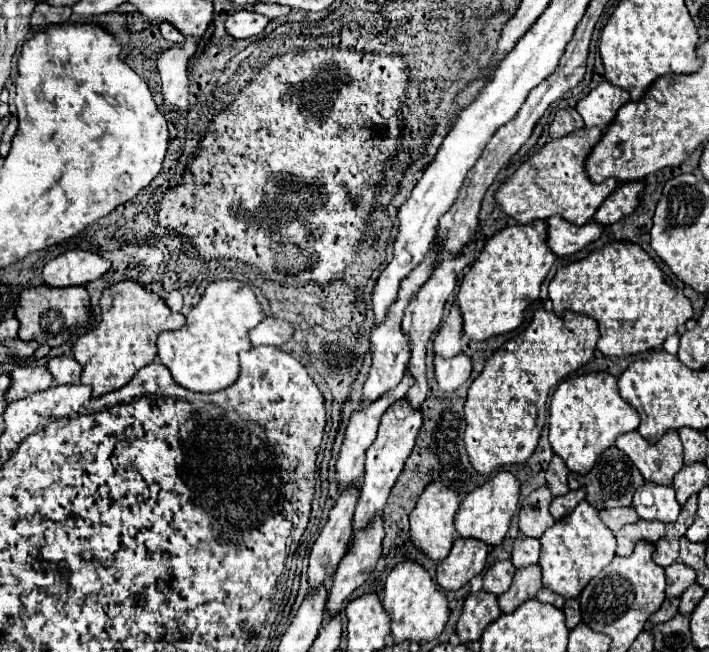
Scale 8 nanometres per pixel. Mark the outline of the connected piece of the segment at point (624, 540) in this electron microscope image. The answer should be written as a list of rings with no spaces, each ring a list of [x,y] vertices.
[[[638,520],[634,524],[624,526],[622,530],[616,532],[616,540],[618,540],[618,548],[616,554],[618,556],[628,556],[634,552],[636,542],[646,540],[646,542],[656,542],[666,534],[666,524],[662,522],[644,522]]]

